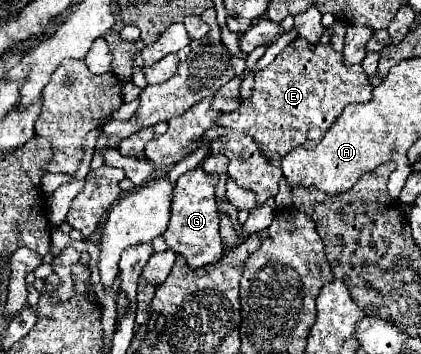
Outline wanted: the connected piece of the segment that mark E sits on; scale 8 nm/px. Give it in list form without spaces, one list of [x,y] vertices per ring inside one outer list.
[[[325,29],[321,41],[311,49],[305,39],[289,43],[275,61],[255,73],[255,89],[247,103],[233,113],[217,119],[227,129],[225,137],[215,139],[211,153],[229,157],[229,177],[247,191],[257,193],[257,205],[277,195],[281,179],[281,159],[295,147],[317,145],[333,121],[349,103],[367,103],[371,99],[371,83],[361,65],[345,67],[343,55],[333,51],[329,43],[331,31]]]

